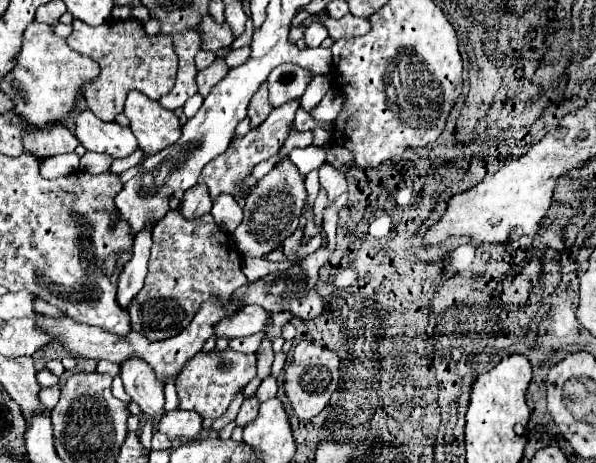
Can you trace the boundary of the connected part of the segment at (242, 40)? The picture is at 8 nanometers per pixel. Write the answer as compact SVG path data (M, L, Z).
M251 19L247 21L247 25L245 25L245 31L243 31L243 35L239 35L235 41L233 41L233 49L237 49L237 47L247 47L249 43L251 43L251 37L253 37L253 23L251 23Z

